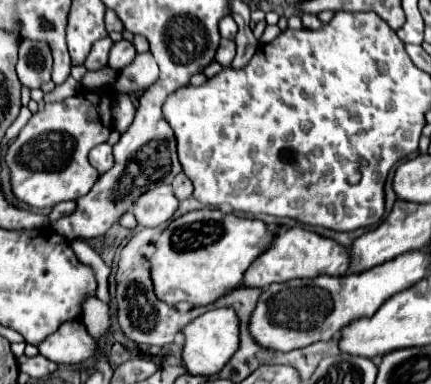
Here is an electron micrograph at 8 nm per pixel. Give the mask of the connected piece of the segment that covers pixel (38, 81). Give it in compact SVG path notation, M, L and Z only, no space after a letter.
M21 41L19 45L19 63L17 63L17 77L23 87L27 89L41 89L43 83L51 81L51 49L39 41Z

